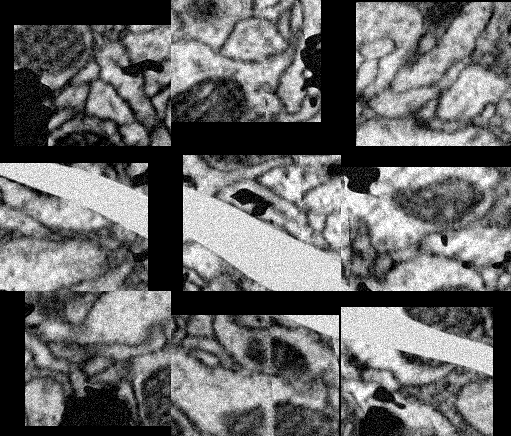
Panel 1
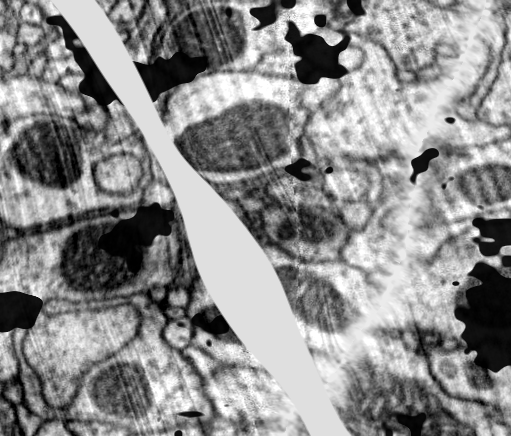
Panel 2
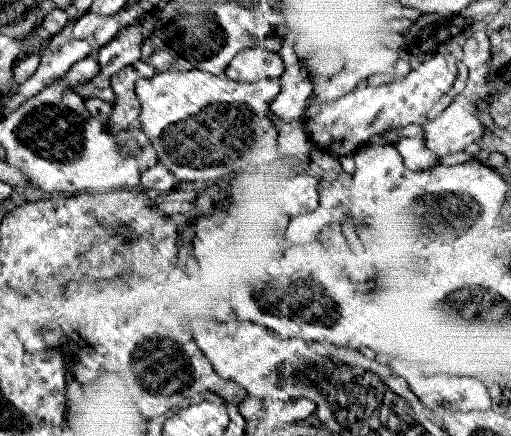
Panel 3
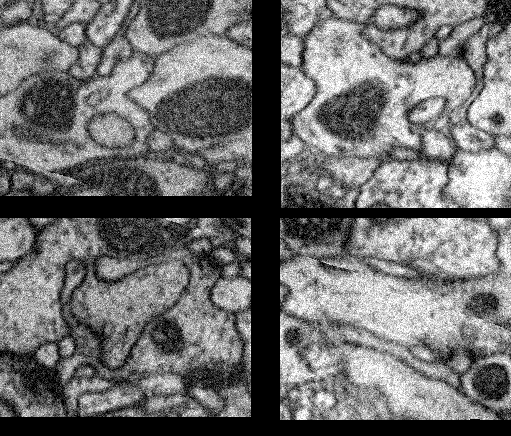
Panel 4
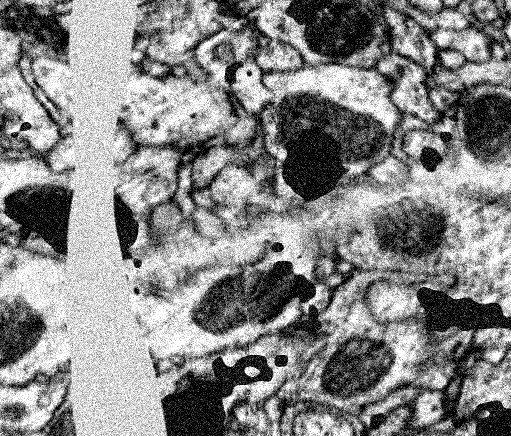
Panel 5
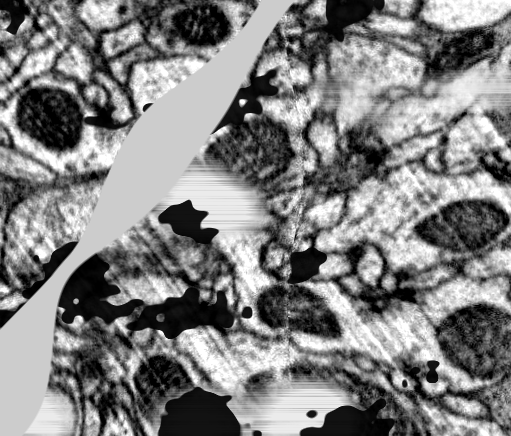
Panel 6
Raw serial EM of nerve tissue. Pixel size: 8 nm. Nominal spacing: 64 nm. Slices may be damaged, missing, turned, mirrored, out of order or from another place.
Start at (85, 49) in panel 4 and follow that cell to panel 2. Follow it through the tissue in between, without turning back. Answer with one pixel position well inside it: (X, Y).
(95, 119)

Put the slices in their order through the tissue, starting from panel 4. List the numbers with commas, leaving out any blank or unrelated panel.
4, 2, 5, 3, 6, 1

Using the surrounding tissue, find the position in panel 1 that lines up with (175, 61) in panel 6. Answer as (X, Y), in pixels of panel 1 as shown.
(177, 48)

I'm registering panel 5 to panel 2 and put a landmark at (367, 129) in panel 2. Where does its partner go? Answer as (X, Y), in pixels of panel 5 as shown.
(206, 126)

